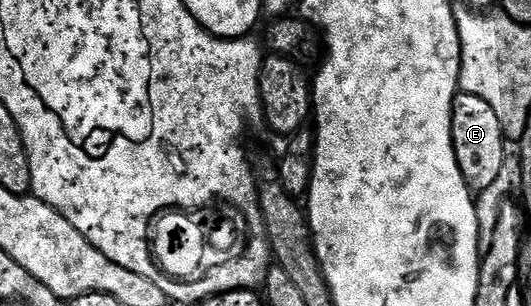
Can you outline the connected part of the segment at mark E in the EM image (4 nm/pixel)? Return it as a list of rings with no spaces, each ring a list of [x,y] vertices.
[[[460,91],[451,107],[451,137],[453,150],[457,154],[457,166],[461,166],[461,174],[472,193],[489,191],[503,172],[503,163],[507,160],[506,146],[508,147],[501,122],[497,122],[497,114],[493,114],[489,102]]]

